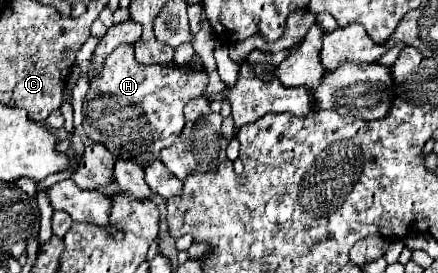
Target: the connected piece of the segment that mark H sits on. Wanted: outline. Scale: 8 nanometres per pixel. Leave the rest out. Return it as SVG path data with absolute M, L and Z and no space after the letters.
M119 45L107 57L103 77L93 83L83 101L83 129L115 157L145 167L159 159L159 153L171 147L181 135L181 109L189 99L201 95L205 85L205 71L197 71L189 65L139 65L133 55L133 45Z

